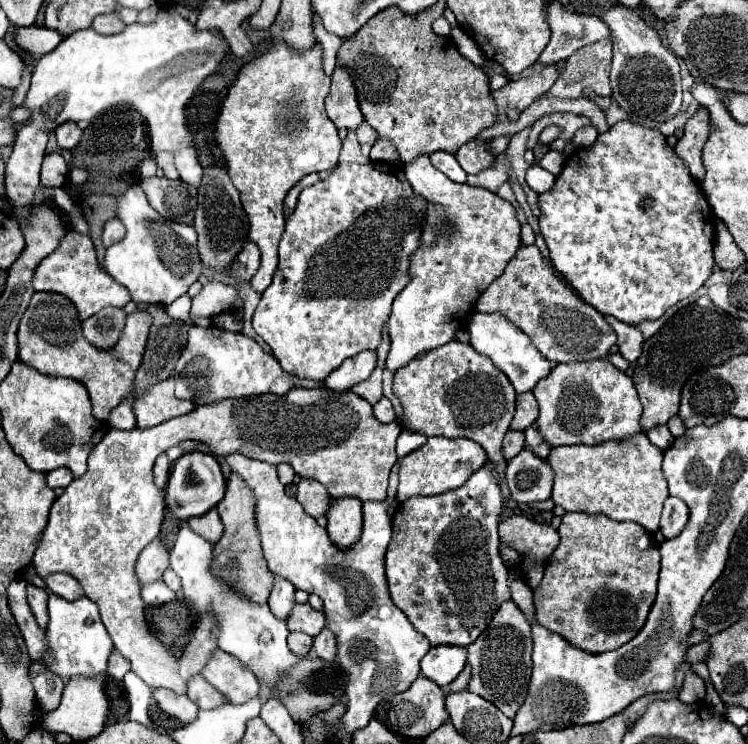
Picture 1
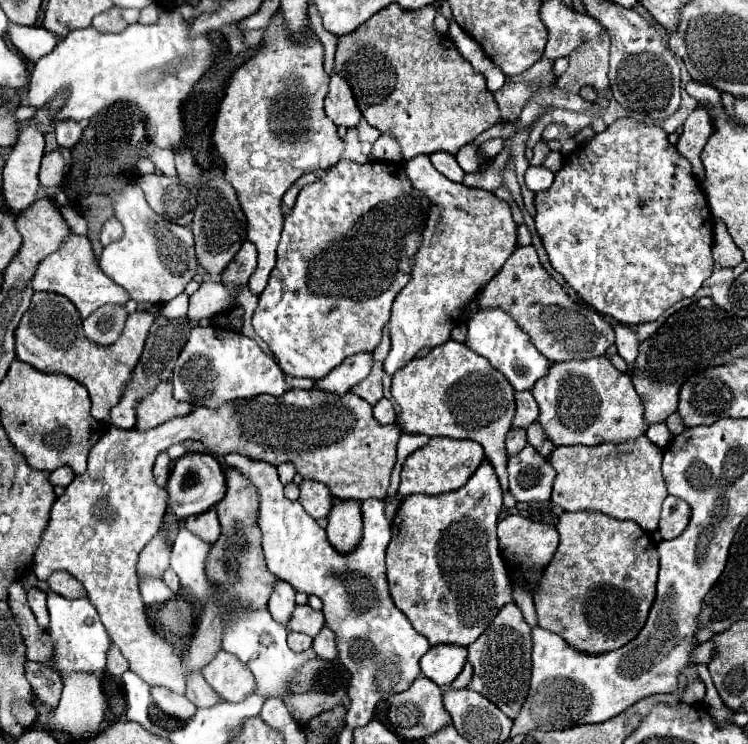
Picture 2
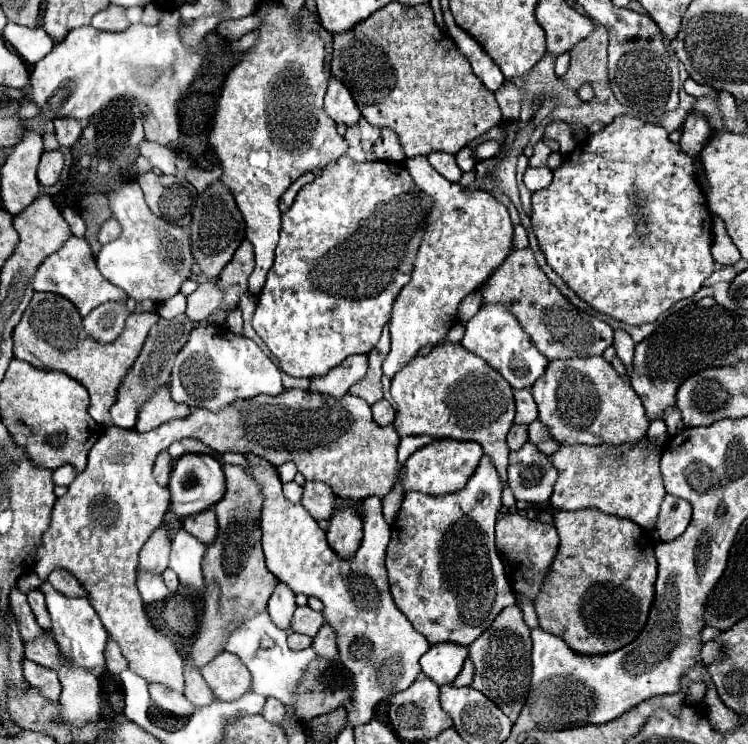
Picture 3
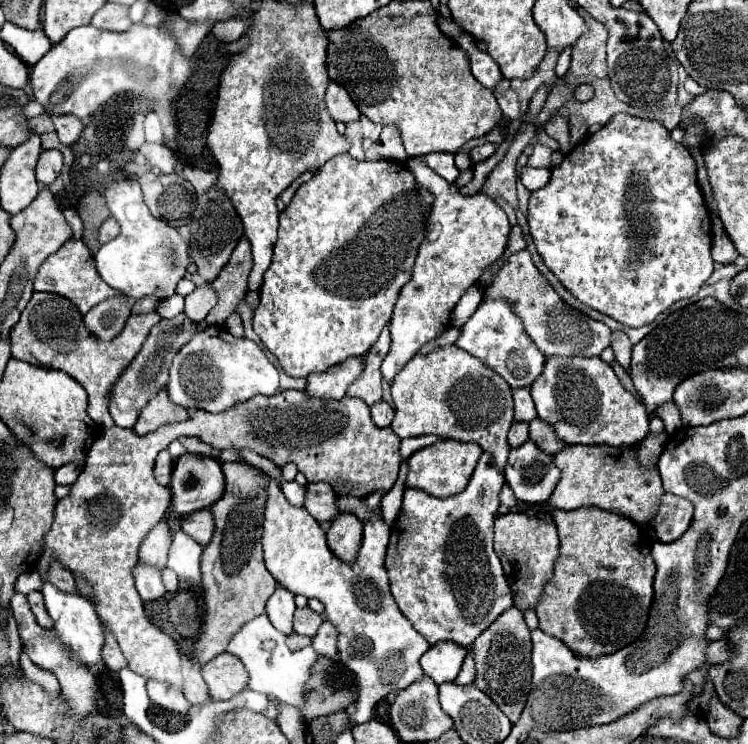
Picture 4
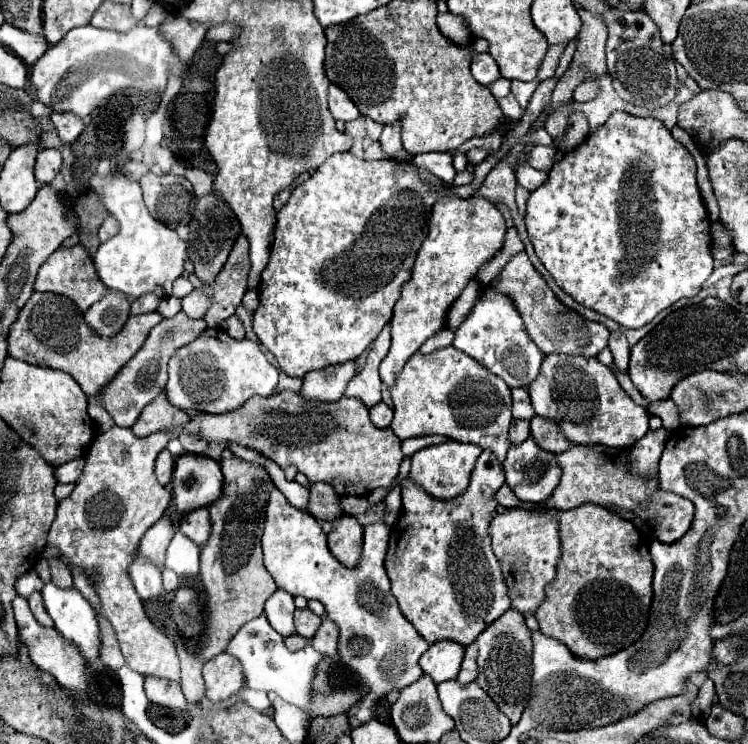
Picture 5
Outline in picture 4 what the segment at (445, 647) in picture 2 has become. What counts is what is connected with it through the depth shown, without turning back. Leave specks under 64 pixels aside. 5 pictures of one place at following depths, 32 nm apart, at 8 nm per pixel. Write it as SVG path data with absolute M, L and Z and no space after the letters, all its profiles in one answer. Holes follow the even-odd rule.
M438 642L430 646L430 650L420 658L420 666L424 674L430 676L436 684L454 682L466 654L468 648L464 646L456 646L454 642Z

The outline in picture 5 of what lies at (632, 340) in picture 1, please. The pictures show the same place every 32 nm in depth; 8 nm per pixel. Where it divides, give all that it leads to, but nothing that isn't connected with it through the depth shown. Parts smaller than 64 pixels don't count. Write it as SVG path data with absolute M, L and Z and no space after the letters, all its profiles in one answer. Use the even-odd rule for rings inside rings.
M622 332L610 334L610 350L614 354L614 366L620 368L622 372L626 372L628 362L630 362L630 344Z

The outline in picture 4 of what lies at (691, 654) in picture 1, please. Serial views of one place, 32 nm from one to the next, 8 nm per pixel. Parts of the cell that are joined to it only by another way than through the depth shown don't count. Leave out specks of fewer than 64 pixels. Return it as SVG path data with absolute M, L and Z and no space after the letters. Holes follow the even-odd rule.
M728 640L710 642L706 648L706 662L708 664L722 664L722 662L730 660L730 656L732 656L732 652L728 646Z

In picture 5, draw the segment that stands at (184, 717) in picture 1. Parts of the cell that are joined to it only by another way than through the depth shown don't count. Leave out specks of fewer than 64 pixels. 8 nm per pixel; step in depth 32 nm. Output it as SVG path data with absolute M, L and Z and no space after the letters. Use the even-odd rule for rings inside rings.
M150 676L150 678L146 678L144 688L146 688L148 700L158 704L158 706L166 706L166 708L174 708L174 710L188 708L188 702L186 702L178 684L172 684L166 680L156 680Z

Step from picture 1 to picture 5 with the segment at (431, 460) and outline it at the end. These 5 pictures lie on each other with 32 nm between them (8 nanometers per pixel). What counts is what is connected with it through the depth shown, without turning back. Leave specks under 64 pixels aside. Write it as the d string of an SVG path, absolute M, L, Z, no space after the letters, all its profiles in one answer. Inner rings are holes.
M448 440L444 444L428 446L424 450L418 450L410 458L412 460L412 468L410 468L408 478L414 484L418 484L420 488L424 488L434 498L440 498L440 500L456 498L468 488L470 472L474 470L474 464L476 464L480 454L482 454L482 450L476 444L462 444L462 442L456 442L456 440Z

